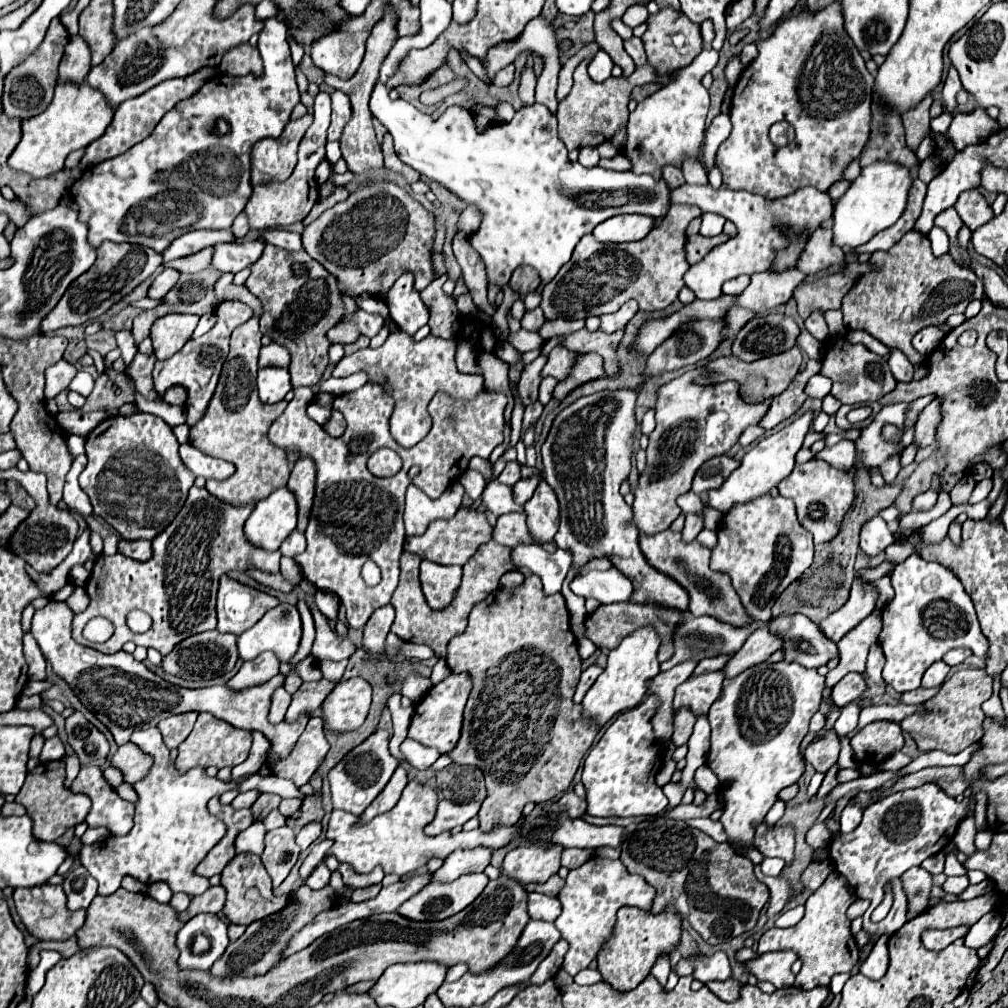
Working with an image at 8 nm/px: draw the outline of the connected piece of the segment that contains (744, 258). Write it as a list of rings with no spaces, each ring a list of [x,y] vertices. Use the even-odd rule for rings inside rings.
[[[681,185],[671,193],[671,203],[701,203],[701,211],[717,211],[725,219],[733,221],[737,227],[737,237],[729,239],[727,243],[715,247],[703,261],[695,263],[689,267],[689,271],[683,275],[685,285],[695,293],[697,299],[717,299],[721,297],[721,285],[727,279],[733,279],[737,275],[751,275],[751,273],[761,273],[769,271],[775,251],[783,249],[787,245],[787,237],[783,237],[777,229],[779,223],[789,223],[793,231],[801,231],[809,227],[809,235],[813,229],[821,225],[821,221],[829,219],[833,213],[831,199],[827,193],[817,191],[815,187],[803,187],[783,199],[769,201],[763,199],[761,195],[751,195],[745,191],[731,191],[725,185],[719,189],[713,189],[711,185]],[[707,203],[707,205],[703,205]]]

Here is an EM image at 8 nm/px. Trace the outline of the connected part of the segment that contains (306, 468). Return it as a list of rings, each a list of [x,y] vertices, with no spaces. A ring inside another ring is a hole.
[[[301,457],[289,475],[287,487],[295,493],[299,503],[299,523],[297,523],[299,531],[305,531],[309,513],[311,513],[313,495],[315,495],[315,473],[317,471],[311,457]]]

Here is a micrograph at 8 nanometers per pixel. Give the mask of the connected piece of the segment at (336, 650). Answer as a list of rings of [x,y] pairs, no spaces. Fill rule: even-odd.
[[[315,591],[307,593],[305,597],[311,613],[313,613],[313,621],[315,621],[315,627],[317,627],[317,637],[315,637],[311,654],[316,660],[333,659],[333,661],[343,661],[343,659],[349,659],[353,653],[355,653],[355,645],[353,641],[349,641],[347,637],[339,637],[327,617],[317,609],[317,603],[315,603]]]

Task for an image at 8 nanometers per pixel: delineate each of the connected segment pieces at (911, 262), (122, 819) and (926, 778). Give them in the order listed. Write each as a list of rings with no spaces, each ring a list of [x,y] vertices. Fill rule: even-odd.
[[[919,231],[905,233],[889,251],[873,253],[871,261],[877,261],[879,271],[863,275],[859,283],[843,297],[843,307],[841,307],[843,325],[847,329],[863,329],[875,339],[879,339],[881,343],[885,343],[887,347],[903,351],[913,365],[919,365],[923,361],[923,355],[919,355],[911,345],[911,339],[917,331],[929,325],[941,325],[947,321],[949,315],[965,313],[965,307],[969,301],[983,299],[983,285],[975,277],[975,273],[955,265],[949,255],[943,255],[943,259],[935,259],[929,239],[923,237]]]
[[[81,767],[77,779],[71,783],[71,791],[91,799],[91,811],[85,819],[89,827],[107,827],[115,835],[127,835],[133,827],[133,803],[119,799],[119,795],[103,783],[99,767]]]
[[[925,767],[917,773],[911,773],[911,775],[905,775],[895,787],[887,789],[881,793],[883,795],[889,795],[897,789],[911,789],[911,787],[921,787],[925,783],[935,783],[939,785],[949,797],[957,797],[961,795],[967,787],[969,787],[969,779],[965,777],[963,773],[963,767]]]

